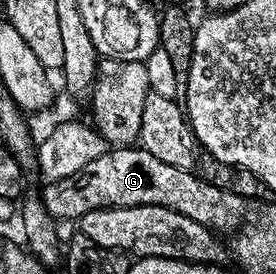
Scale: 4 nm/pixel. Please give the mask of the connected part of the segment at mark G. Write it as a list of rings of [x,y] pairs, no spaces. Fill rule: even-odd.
[[[139,145],[112,147],[105,149],[94,161],[82,165],[78,173],[62,177],[53,183],[45,182],[41,199],[46,211],[53,219],[78,221],[86,213],[102,211],[106,208],[145,207],[158,205],[174,209],[190,220],[198,221],[213,230],[237,230],[244,219],[253,211],[253,203],[244,196],[227,191],[216,183],[207,183],[195,175],[195,170],[175,167],[166,161],[158,161],[154,153],[145,151]]]

